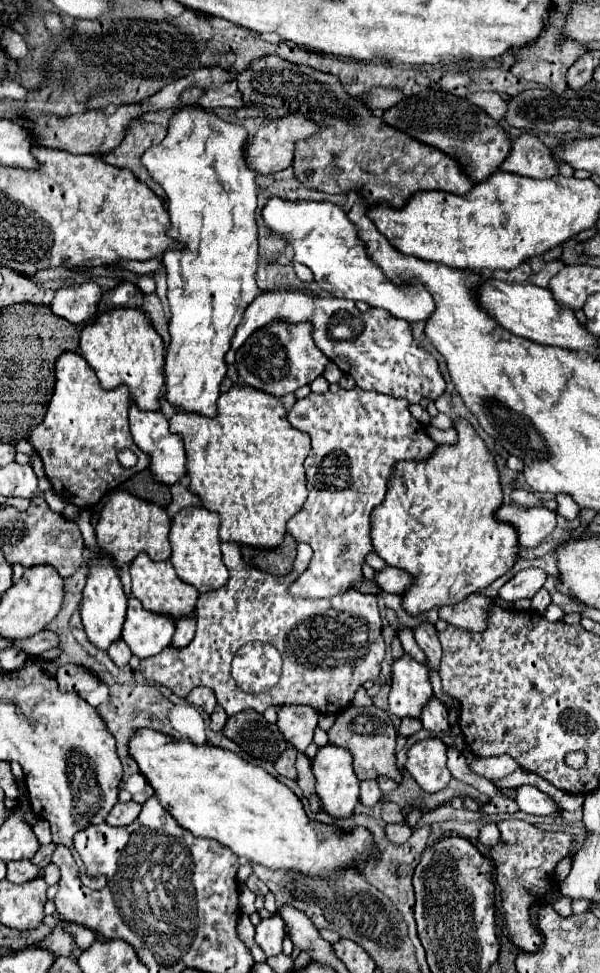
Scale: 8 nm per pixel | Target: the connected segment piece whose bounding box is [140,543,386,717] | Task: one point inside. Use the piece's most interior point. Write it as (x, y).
(254, 606)

